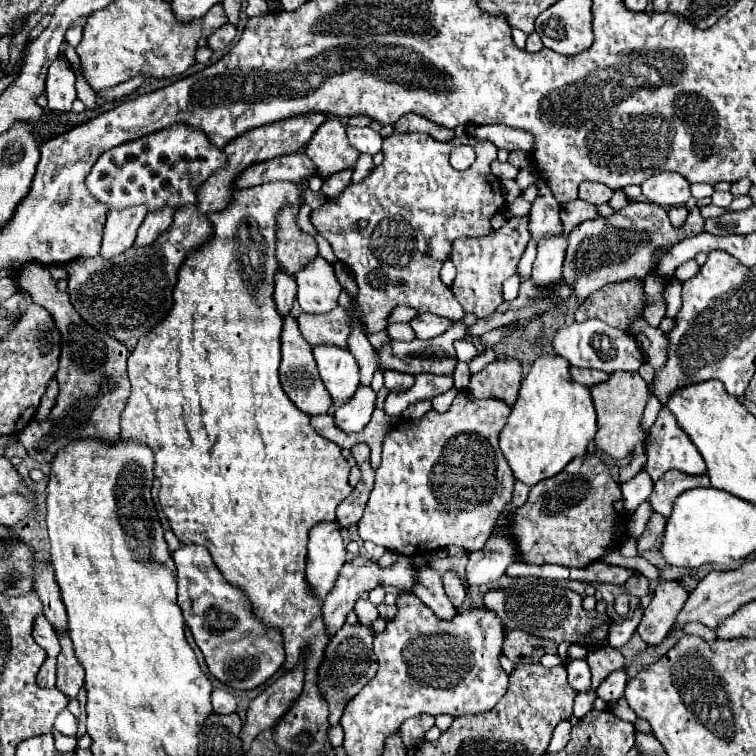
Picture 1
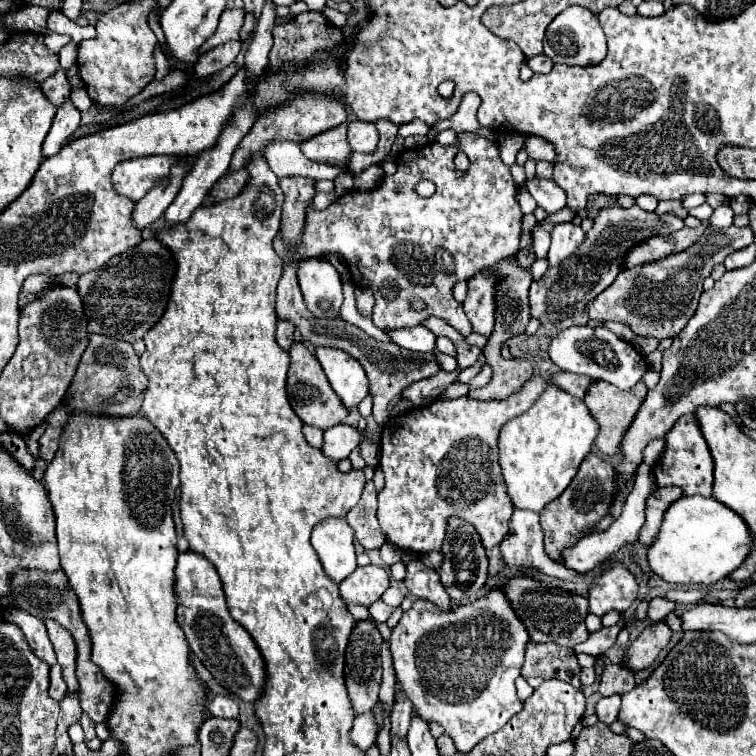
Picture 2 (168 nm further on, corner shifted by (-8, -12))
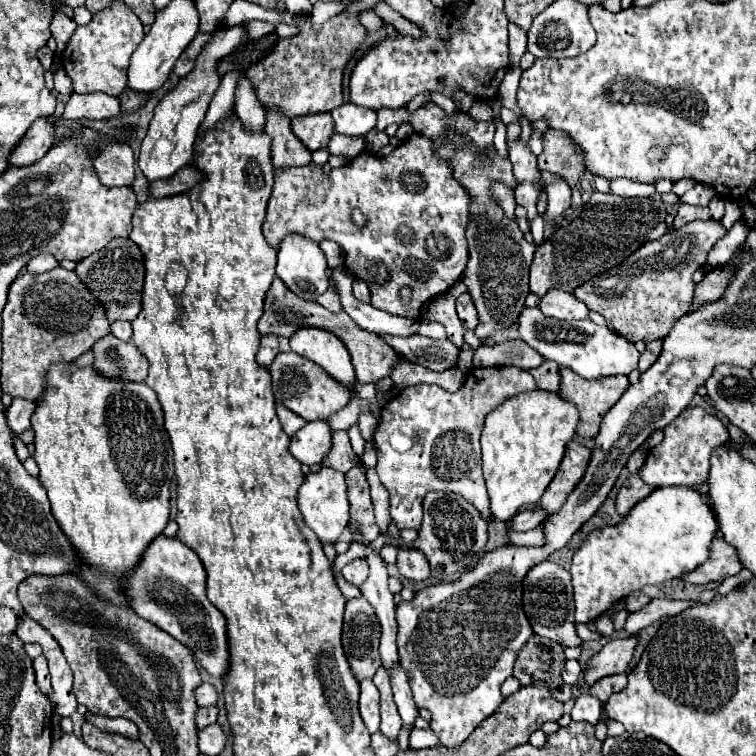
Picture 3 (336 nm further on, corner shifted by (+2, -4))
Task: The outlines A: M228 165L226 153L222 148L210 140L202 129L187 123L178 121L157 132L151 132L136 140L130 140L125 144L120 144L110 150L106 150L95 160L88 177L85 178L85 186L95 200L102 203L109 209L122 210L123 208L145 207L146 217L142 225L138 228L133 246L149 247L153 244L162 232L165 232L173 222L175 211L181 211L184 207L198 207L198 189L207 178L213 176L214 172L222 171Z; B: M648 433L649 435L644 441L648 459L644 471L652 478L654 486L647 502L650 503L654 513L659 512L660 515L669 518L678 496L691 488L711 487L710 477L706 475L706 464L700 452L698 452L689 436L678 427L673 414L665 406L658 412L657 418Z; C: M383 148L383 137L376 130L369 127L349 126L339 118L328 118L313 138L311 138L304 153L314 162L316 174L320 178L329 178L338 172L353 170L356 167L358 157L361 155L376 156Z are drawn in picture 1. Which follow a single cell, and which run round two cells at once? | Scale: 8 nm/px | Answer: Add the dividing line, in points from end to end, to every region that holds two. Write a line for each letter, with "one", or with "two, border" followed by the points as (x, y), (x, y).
A: two, border (175, 210), (171, 206), (166, 206), (160, 210), (147, 213)
B: two, border (705, 473), (690, 475), (675, 468), (670, 469), (654, 482)
C: two, border (347, 125), (345, 128), (347, 140), (361, 154)

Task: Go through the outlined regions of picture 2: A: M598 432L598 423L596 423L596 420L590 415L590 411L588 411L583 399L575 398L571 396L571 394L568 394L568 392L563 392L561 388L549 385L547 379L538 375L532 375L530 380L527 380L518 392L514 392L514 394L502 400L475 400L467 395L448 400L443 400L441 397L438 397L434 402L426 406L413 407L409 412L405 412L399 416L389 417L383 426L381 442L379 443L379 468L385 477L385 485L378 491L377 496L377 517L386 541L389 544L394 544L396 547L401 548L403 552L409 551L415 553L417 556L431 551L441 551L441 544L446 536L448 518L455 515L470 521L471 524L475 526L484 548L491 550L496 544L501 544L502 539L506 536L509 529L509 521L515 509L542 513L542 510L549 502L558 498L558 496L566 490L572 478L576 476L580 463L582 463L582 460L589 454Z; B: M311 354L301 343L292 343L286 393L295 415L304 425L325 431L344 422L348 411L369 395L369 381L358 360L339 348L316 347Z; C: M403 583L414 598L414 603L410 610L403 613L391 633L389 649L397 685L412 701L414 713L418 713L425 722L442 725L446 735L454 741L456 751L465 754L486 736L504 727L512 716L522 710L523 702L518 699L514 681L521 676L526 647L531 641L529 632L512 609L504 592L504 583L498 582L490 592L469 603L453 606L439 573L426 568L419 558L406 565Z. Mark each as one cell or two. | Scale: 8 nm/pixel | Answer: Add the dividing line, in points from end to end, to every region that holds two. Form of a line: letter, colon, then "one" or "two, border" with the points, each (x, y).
A: two, border (548, 384), (525, 411), (508, 419), (498, 432), (497, 461), (505, 492), (515, 508)
B: two, border (313, 354), (314, 359), (325, 374), (331, 389), (348, 409)
C: two, border (414, 598), (427, 599), (440, 608), (450, 608), (452, 605)

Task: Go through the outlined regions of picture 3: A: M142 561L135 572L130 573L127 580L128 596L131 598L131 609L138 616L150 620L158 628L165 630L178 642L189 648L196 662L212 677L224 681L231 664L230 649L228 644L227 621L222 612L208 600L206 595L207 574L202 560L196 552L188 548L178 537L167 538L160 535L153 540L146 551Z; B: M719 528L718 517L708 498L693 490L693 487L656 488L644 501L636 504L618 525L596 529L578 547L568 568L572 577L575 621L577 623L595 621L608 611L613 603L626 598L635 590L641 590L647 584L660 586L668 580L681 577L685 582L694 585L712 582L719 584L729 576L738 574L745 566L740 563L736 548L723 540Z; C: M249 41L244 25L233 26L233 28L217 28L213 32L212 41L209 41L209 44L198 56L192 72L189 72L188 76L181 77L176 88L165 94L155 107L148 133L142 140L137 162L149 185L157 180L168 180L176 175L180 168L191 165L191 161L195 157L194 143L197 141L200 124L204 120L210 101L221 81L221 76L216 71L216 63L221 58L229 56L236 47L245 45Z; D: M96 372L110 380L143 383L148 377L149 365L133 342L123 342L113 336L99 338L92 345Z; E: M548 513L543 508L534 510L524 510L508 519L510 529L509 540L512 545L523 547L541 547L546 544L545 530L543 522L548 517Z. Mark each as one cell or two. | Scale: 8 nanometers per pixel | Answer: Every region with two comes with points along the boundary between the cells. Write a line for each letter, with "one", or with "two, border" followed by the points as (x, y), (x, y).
A: one
B: two, border (718, 533), (710, 544), (708, 559), (682, 577)
C: one
D: one
E: two, border (542, 523), (540, 522), (524, 531), (509, 531)

